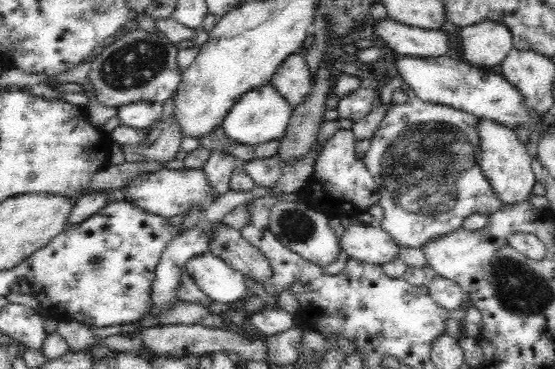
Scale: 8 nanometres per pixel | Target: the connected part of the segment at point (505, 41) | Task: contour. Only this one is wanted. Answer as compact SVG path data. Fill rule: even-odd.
M482 20L461 28L458 44L464 63L486 70L495 69L513 49L509 28L496 20Z

